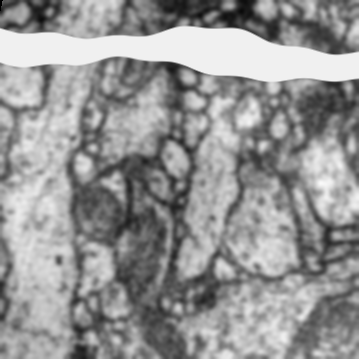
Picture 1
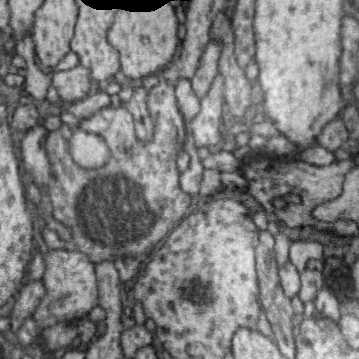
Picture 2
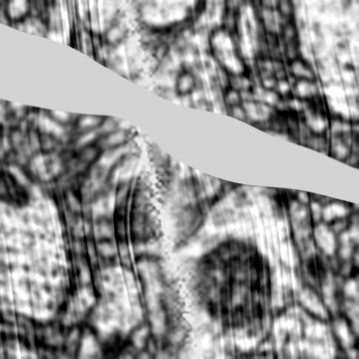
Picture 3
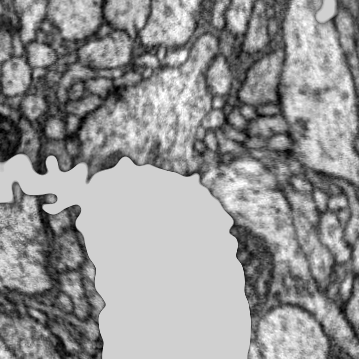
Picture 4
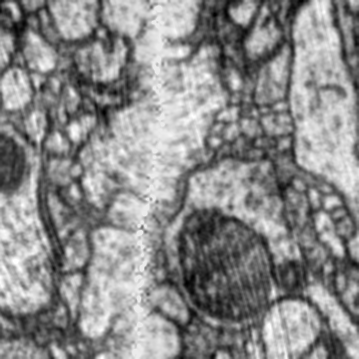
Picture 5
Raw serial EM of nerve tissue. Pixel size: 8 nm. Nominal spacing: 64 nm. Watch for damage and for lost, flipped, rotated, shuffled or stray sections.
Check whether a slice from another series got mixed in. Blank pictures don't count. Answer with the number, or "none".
1

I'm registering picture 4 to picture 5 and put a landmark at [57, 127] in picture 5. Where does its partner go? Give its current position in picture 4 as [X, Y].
[55, 107]

